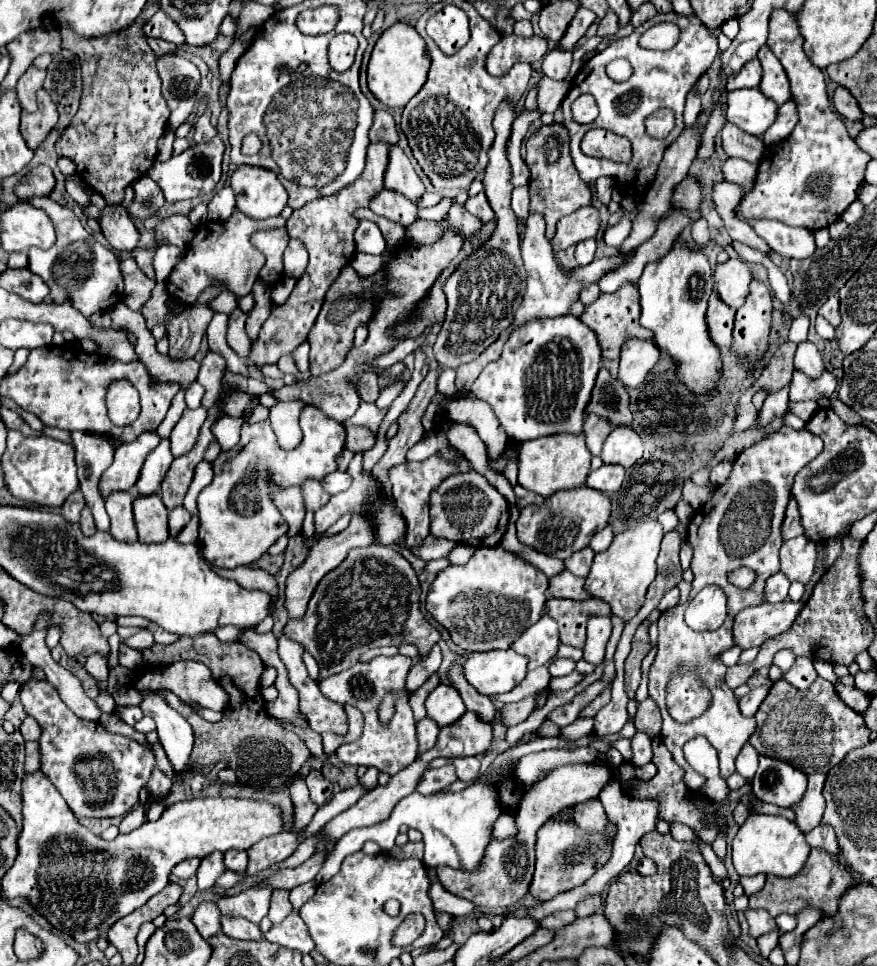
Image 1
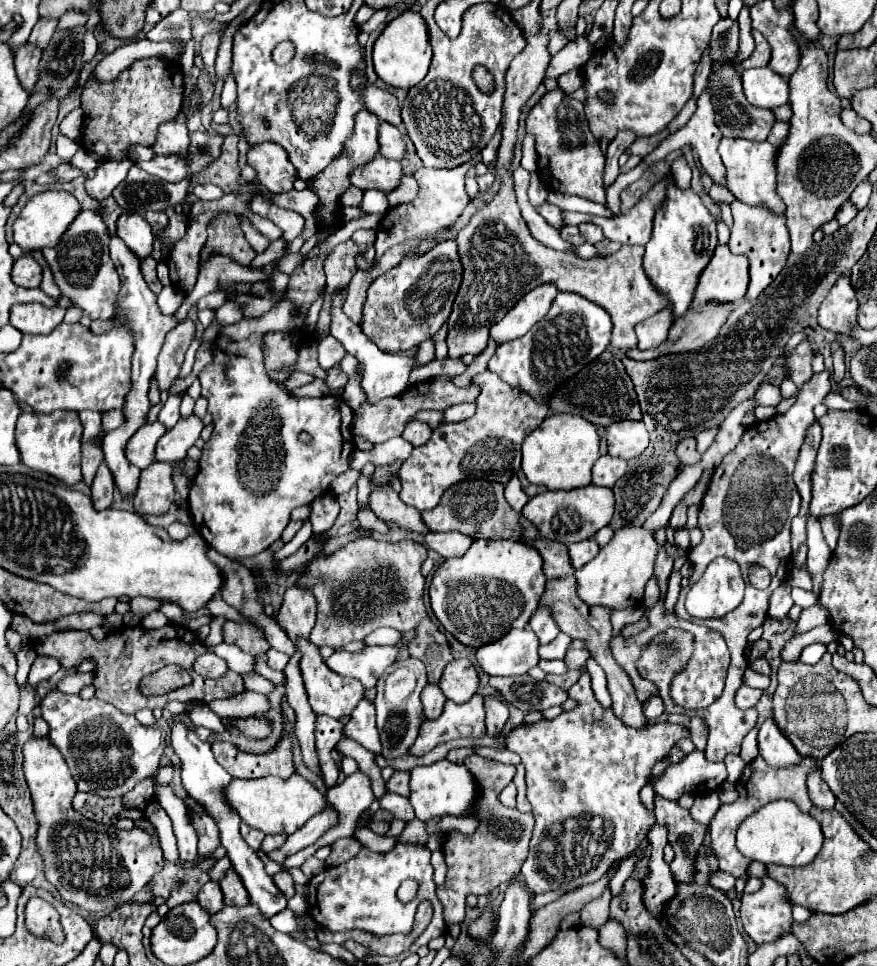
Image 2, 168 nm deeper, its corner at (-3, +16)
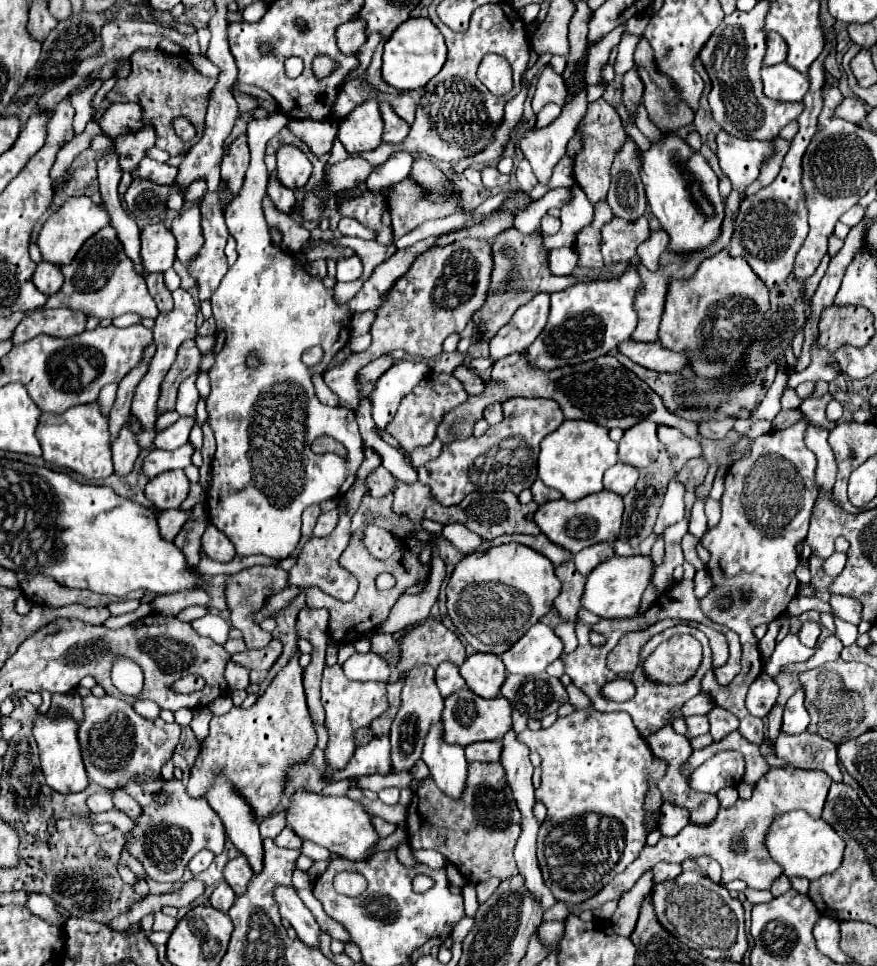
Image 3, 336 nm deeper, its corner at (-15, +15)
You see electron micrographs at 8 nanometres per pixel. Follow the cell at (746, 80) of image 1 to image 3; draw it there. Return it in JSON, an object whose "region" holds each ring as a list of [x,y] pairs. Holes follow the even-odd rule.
{"region":[[[767,33],[767,55],[763,65],[777,65],[787,57],[787,43],[779,37],[779,33]]]}

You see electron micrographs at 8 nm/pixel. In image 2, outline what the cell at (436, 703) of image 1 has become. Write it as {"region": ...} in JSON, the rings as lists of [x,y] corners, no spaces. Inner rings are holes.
{"region":[[[467,658],[451,660],[443,676],[439,680],[439,688],[447,700],[453,700],[457,704],[467,702],[475,692],[477,692],[477,670],[475,664]]]}

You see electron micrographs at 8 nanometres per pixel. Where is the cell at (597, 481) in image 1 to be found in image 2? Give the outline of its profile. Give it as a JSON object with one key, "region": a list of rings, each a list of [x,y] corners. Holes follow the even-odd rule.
{"region":[[[601,456],[593,466],[593,484],[597,486],[613,486],[625,474],[627,462],[615,456]]]}

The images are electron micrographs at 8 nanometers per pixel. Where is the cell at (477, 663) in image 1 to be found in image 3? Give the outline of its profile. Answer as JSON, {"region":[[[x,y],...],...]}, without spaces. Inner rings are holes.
{"region":[[[537,623],[507,653],[503,653],[501,659],[507,667],[507,673],[537,675],[543,673],[555,659],[559,659],[561,653],[563,643],[553,629]]]}

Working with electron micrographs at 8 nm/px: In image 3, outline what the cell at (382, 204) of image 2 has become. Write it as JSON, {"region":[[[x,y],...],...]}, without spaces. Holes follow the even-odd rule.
{"region":[[[397,151],[393,153],[385,163],[377,165],[371,175],[367,177],[367,189],[371,193],[381,193],[383,189],[403,181],[409,177],[413,165],[413,157],[407,151]]]}

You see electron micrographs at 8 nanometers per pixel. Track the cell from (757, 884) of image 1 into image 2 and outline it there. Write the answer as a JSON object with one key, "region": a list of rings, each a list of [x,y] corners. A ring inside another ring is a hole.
{"region":[[[761,876],[761,890],[741,897],[740,915],[745,932],[757,942],[771,942],[783,932],[789,932],[793,922],[791,904],[783,900],[783,886],[767,876]]]}

